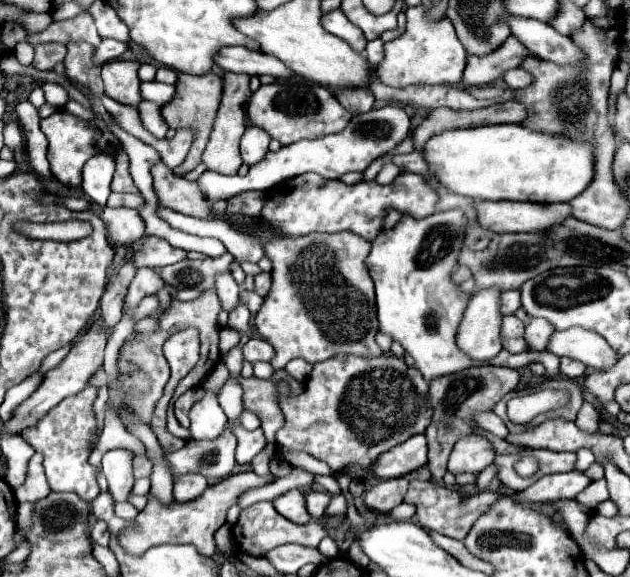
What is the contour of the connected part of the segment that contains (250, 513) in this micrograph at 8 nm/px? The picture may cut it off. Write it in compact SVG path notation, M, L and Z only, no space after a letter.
M260 501L260 503L254 503L254 505L242 509L238 523L232 527L232 533L234 533L236 545L240 547L240 551L248 553L252 557L264 557L274 547L280 547L286 543L316 547L322 541L322 537L326 537L326 529L322 525L318 525L314 521L310 521L306 525L296 525L296 523L284 519L282 515L278 515L270 501Z

